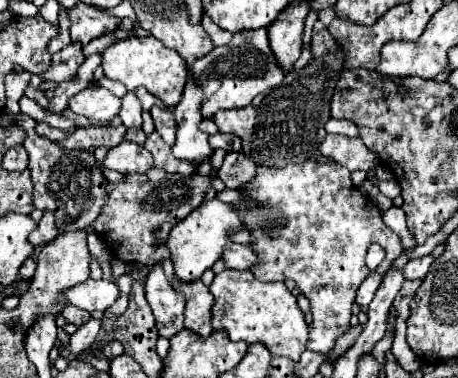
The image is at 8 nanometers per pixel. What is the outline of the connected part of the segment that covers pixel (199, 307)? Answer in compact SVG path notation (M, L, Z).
M172 280L172 286L176 292L184 294L186 296L186 320L184 320L184 326L192 332L196 332L200 338L208 338L212 334L212 326L210 326L210 308L212 308L212 294L210 290L200 282L178 282L178 280Z

